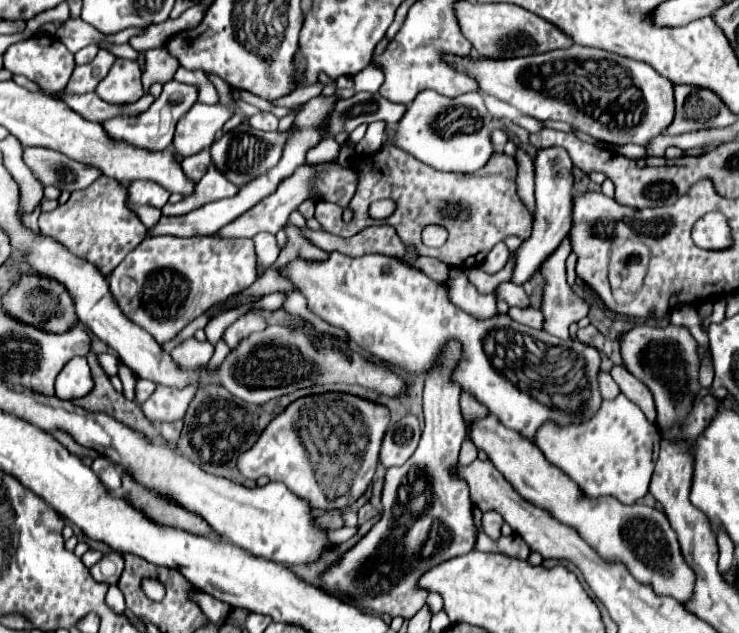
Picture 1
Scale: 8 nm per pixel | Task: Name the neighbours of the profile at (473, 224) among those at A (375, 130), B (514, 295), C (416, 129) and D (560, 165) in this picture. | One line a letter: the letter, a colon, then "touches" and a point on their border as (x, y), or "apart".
A: touches (373, 152)
B: apart
C: touches (437, 168)
D: touches (532, 227)

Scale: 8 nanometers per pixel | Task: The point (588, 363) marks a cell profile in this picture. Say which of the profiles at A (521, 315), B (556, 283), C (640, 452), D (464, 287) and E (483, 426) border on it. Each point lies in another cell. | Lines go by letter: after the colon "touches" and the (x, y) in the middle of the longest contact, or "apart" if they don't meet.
A: touches (523, 324)
B: touches (555, 335)
C: touches (568, 423)
D: touches (465, 310)
E: touches (509, 428)

